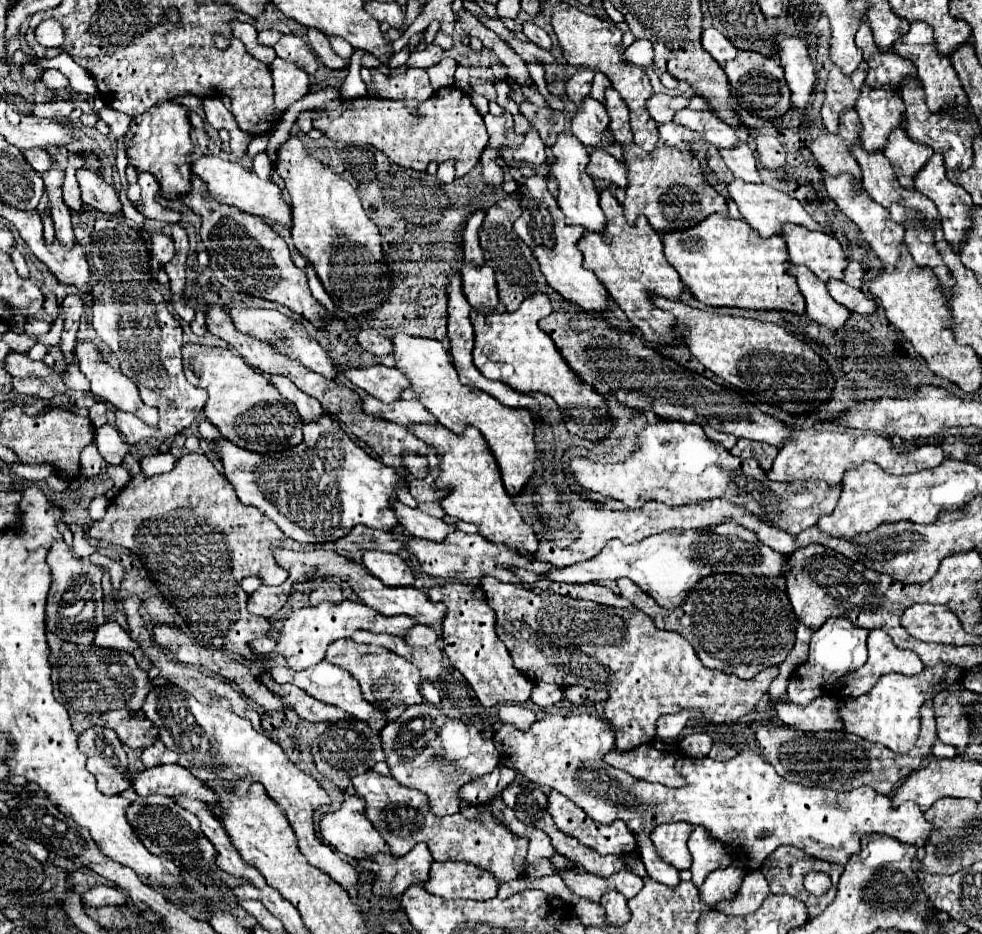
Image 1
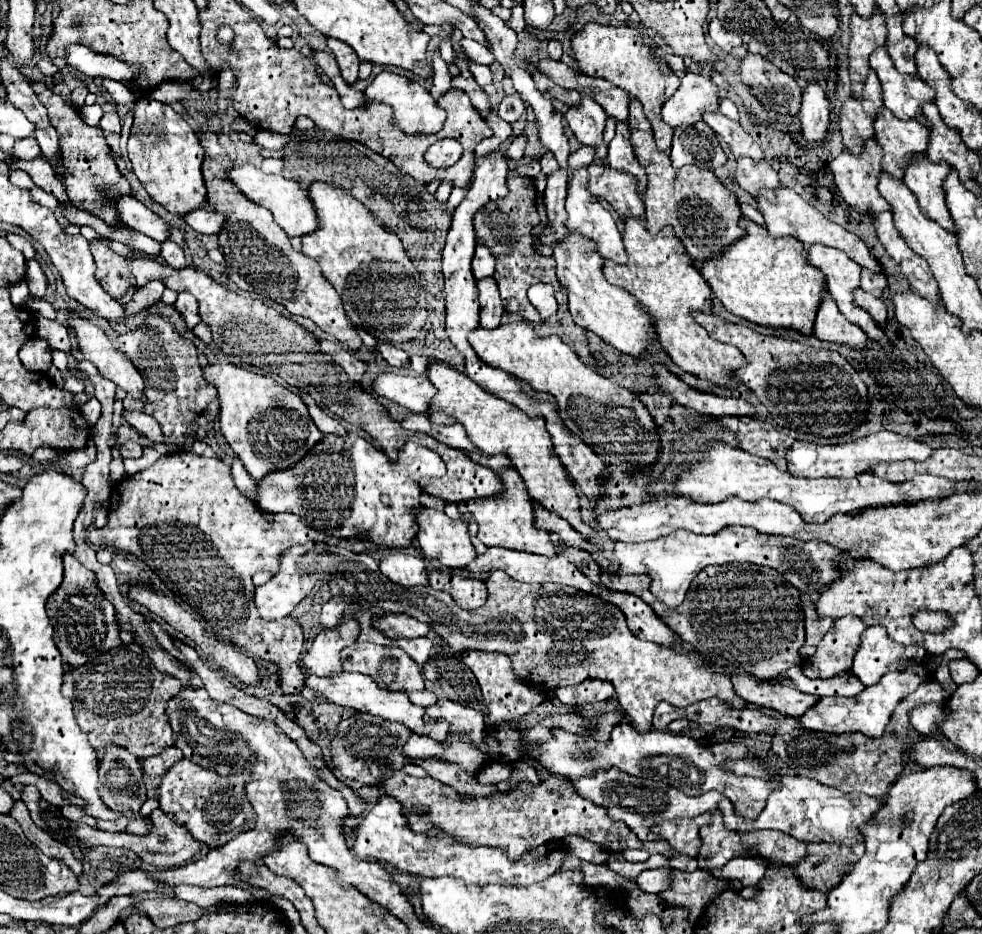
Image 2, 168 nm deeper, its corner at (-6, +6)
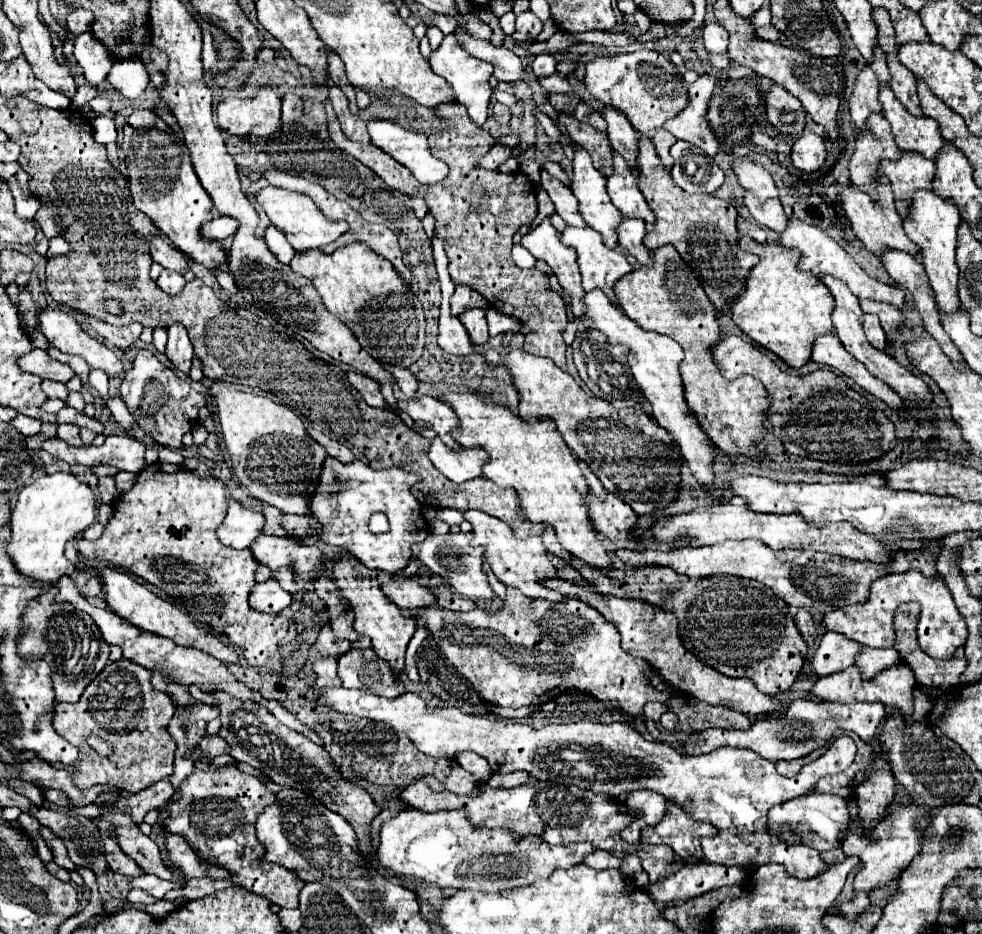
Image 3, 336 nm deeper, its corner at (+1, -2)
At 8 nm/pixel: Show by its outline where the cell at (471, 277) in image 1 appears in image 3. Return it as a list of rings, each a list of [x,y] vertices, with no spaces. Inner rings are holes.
[[[474,308],[470,312],[464,312],[462,316],[458,316],[458,320],[464,324],[468,336],[470,336],[470,342],[474,346],[478,344],[486,344],[488,342],[488,324],[486,324],[486,310],[482,308]]]

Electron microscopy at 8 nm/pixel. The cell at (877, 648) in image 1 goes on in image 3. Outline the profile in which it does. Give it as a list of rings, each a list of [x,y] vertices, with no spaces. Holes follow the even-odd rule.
[[[862,646],[862,652],[856,660],[856,666],[860,666],[864,680],[872,678],[874,674],[878,674],[884,668],[896,666],[900,664],[902,658],[898,656],[898,652],[894,652],[894,648],[866,648]]]

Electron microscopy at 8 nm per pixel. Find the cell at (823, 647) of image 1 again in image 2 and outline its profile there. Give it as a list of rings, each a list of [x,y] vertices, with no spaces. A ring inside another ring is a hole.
[[[857,616],[835,620],[817,646],[817,652],[803,664],[803,674],[807,678],[833,678],[841,672],[849,672],[865,630],[867,626]]]

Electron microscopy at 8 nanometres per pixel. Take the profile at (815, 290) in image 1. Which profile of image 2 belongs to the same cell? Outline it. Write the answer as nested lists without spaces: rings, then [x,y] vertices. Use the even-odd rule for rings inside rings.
[[[829,292],[823,294],[823,300],[819,304],[813,332],[819,340],[847,344],[851,348],[863,348],[867,344],[867,334],[841,314]]]

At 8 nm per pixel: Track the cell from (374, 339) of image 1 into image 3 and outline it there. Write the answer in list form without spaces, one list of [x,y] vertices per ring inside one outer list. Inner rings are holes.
[[[386,366],[390,372],[392,372],[392,376],[396,378],[396,384],[398,384],[398,388],[402,390],[402,394],[406,396],[406,398],[414,398],[416,396],[416,390],[418,390],[418,380],[416,380],[416,376],[408,370],[408,368],[400,368],[400,366]]]

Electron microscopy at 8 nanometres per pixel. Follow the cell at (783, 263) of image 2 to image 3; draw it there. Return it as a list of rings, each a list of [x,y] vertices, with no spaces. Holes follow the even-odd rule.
[[[764,244],[760,264],[752,270],[742,296],[730,306],[732,320],[740,326],[740,330],[746,332],[752,340],[756,340],[766,350],[774,352],[780,360],[784,360],[794,370],[802,368],[810,360],[812,346],[814,346],[814,340],[818,336],[834,332],[830,316],[832,316],[832,312],[836,308],[836,302],[834,302],[830,290],[824,286],[824,282],[820,278],[806,276],[806,272],[800,272],[798,262],[800,262],[800,252],[798,250]]]

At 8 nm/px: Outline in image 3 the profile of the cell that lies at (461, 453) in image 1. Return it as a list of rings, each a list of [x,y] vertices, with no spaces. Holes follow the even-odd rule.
[[[468,510],[464,514],[464,518],[474,526],[472,544],[486,548],[486,562],[490,564],[492,572],[496,574],[496,578],[502,584],[518,588],[528,598],[542,598],[542,600],[548,600],[548,602],[566,600],[566,596],[562,596],[560,592],[552,592],[546,586],[542,586],[544,580],[556,578],[556,568],[552,566],[552,562],[548,558],[548,552],[546,552],[546,548],[544,548],[544,544],[538,536],[532,536],[530,542],[522,542],[510,532],[510,526],[506,522],[502,522],[498,518],[492,518],[488,514],[482,514],[482,512],[474,512],[474,510]]]

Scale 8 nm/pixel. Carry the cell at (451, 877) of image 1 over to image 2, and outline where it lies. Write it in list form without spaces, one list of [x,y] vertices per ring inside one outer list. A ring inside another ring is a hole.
[[[379,796],[377,802],[373,804],[373,810],[363,816],[363,822],[353,828],[355,842],[353,842],[353,852],[361,858],[367,860],[369,856],[375,858],[377,862],[389,862],[401,872],[409,872],[415,876],[451,876],[459,878],[465,884],[509,884],[509,886],[525,886],[533,882],[543,882],[547,876],[555,874],[561,866],[565,848],[563,842],[549,842],[547,846],[539,846],[537,852],[529,852],[529,856],[523,856],[517,862],[509,862],[507,856],[501,850],[495,848],[469,848],[467,844],[457,844],[451,836],[445,836],[443,832],[437,834],[437,838],[427,838],[425,834],[415,834],[411,832],[407,820],[401,814],[401,804],[397,804],[389,796]]]

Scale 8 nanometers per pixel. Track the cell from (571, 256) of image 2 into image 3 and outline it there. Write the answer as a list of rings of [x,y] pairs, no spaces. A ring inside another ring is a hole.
[[[598,288],[594,292],[586,292],[584,302],[588,306],[588,312],[586,312],[586,316],[574,318],[572,322],[568,322],[568,328],[564,332],[564,342],[572,344],[572,340],[574,340],[578,330],[598,328],[598,330],[602,330],[608,336],[610,344],[626,344],[626,346],[630,346],[630,356],[628,356],[630,372],[632,372],[634,380],[638,382],[638,386],[642,388],[646,400],[652,404],[656,422],[662,428],[666,428],[672,434],[672,438],[678,442],[680,452],[686,458],[686,462],[690,466],[690,472],[694,474],[698,484],[702,484],[702,488],[706,492],[712,492],[716,488],[714,470],[712,470],[712,464],[716,460],[716,452],[712,450],[710,438],[706,436],[706,432],[702,430],[698,420],[694,418],[694,412],[688,408],[686,398],[684,398],[684,382],[680,378],[680,362],[684,358],[682,348],[674,340],[670,340],[668,336],[662,336],[658,332],[642,330],[638,324],[634,324],[634,320],[624,316],[622,310],[614,308],[606,300],[606,294],[598,292]]]

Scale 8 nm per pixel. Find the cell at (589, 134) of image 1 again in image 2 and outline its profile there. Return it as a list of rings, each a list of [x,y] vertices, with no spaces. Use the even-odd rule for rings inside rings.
[[[615,120],[615,138],[609,144],[607,158],[609,158],[609,164],[613,164],[615,168],[621,168],[623,172],[637,176],[641,192],[645,190],[645,170],[641,168],[641,164],[637,162],[637,158],[633,154],[633,148],[629,144],[629,128],[621,120]]]

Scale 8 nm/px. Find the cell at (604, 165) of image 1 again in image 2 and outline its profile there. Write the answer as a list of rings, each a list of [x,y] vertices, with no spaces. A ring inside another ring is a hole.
[[[603,160],[591,162],[589,174],[589,190],[593,190],[595,196],[603,196],[619,212],[621,218],[627,214],[633,214],[635,218],[645,216],[643,200],[637,192],[637,178],[633,174],[611,168]]]

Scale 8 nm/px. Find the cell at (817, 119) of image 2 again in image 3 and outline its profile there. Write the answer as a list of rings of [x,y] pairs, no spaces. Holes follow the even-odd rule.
[[[806,126],[802,136],[794,142],[792,146],[792,164],[800,172],[816,172],[824,166],[826,160],[826,148],[824,148],[824,138],[820,138],[814,130]]]

